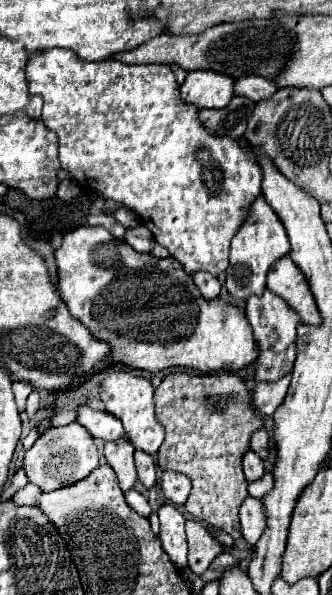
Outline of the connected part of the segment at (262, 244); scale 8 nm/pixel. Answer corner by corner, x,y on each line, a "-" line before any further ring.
262,197
252,201
250,211
246,213
238,233
232,239
230,245
230,265
226,269
226,289
236,297
246,301
250,295
258,295
266,289
266,273
274,265
276,259
284,257
290,251
288,235
284,225
280,223
280,217
276,211
268,205
268,201

